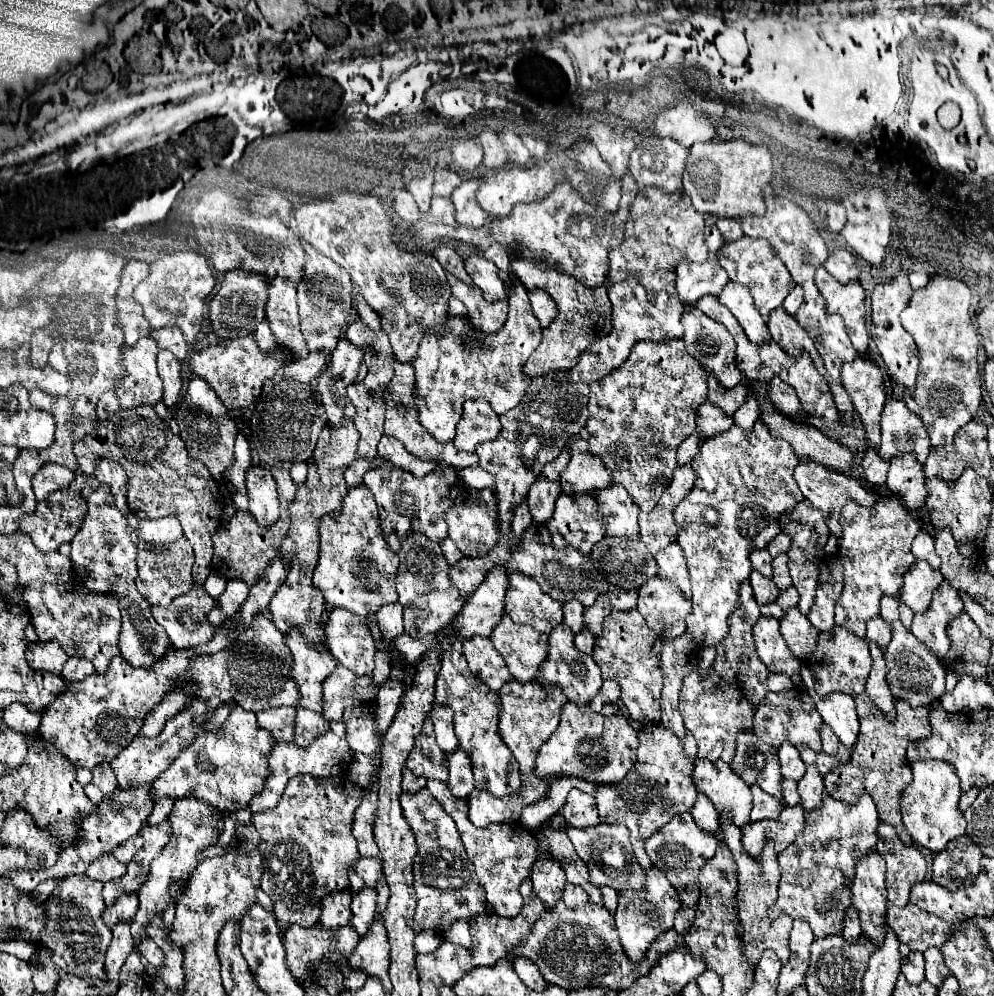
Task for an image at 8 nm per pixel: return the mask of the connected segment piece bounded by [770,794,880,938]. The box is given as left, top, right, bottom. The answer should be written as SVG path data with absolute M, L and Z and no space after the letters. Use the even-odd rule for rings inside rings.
M864 794L856 804L824 796L822 806L808 814L804 832L778 854L782 878L770 918L776 918L782 910L792 918L804 918L816 938L842 934L844 910L850 908L852 870L862 856L876 852L878 824L878 812L868 794Z

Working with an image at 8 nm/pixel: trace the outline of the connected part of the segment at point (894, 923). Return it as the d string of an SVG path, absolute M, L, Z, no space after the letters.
M890 904L886 910L886 920L890 928L896 932L898 940L908 944L908 948L916 952L926 952L928 948L940 948L954 934L952 924L912 904L904 908L896 908Z

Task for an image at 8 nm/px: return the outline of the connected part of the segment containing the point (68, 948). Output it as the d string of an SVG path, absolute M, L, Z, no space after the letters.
M74 874L64 878L54 894L46 902L48 922L40 934L40 942L54 950L52 960L60 966L62 974L74 974L80 978L104 978L104 950L110 946L112 932L104 924L104 898L102 884L86 874Z

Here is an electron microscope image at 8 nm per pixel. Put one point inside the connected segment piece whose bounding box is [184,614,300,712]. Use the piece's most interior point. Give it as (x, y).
(253, 670)

